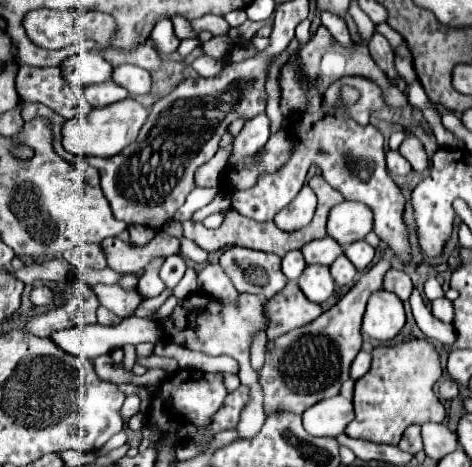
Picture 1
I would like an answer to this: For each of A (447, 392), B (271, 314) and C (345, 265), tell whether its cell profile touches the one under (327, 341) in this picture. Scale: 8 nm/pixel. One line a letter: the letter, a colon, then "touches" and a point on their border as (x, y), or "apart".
A: apart
B: touches (295, 327)
C: touches (354, 281)

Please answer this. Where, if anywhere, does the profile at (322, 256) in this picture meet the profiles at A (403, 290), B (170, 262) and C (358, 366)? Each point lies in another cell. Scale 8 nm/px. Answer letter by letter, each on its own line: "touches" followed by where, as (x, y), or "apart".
A: apart
B: apart
C: apart

